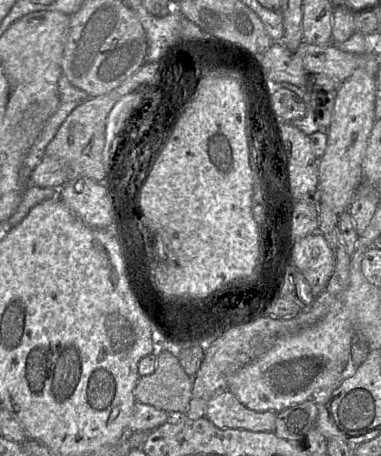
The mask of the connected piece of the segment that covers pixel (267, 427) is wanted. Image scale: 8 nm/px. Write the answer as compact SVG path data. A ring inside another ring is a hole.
M226 390L208 402L205 417L220 429L273 432L276 414L273 411L253 411Z

